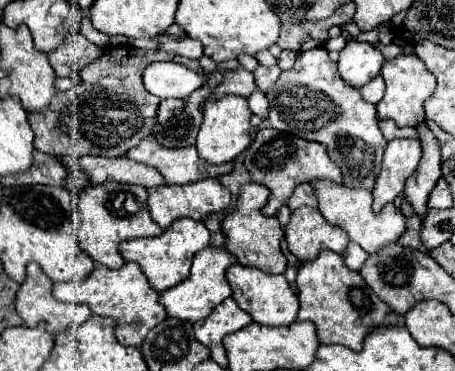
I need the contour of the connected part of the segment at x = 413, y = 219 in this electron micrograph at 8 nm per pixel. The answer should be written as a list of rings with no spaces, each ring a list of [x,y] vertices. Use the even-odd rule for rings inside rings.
[[[403,199],[403,205],[401,205],[401,213],[405,215],[407,219],[407,231],[403,233],[403,237],[397,241],[401,247],[411,247],[411,249],[417,249],[417,251],[425,251],[429,255],[429,249],[423,247],[423,239],[421,239],[421,219],[419,215],[409,207],[409,203]]]

